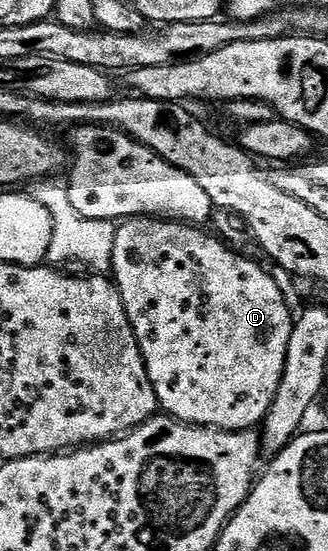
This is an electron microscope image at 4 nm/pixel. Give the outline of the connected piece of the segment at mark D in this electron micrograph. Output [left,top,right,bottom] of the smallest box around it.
[112,218,294,430]

